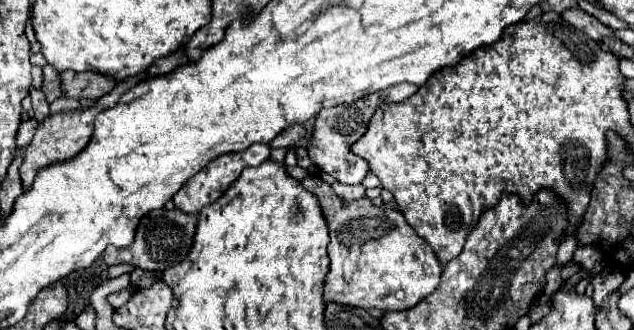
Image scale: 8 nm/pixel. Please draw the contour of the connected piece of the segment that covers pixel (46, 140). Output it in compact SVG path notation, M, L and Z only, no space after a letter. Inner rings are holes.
M95 103L93 107L87 107L87 109L77 109L77 111L65 111L65 113L49 115L45 119L45 123L37 127L35 137L27 145L27 151L23 153L23 163L19 167L21 185L23 185L25 191L29 191L29 187L33 185L33 177L37 175L37 171L41 167L53 165L57 161L73 159L73 155L79 155L79 151L83 151L83 147L89 145L91 135L93 135L93 119L95 119L95 115L99 111L101 111L101 107L99 107L99 103Z

